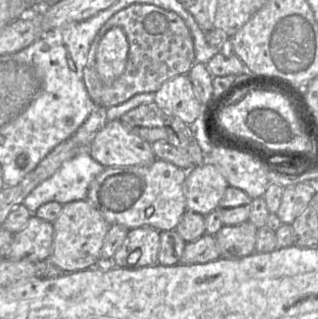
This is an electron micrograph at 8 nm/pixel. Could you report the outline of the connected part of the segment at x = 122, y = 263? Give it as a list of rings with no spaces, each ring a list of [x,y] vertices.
[[[150,227],[131,229],[110,261],[110,265],[138,269],[157,264],[160,231]]]

